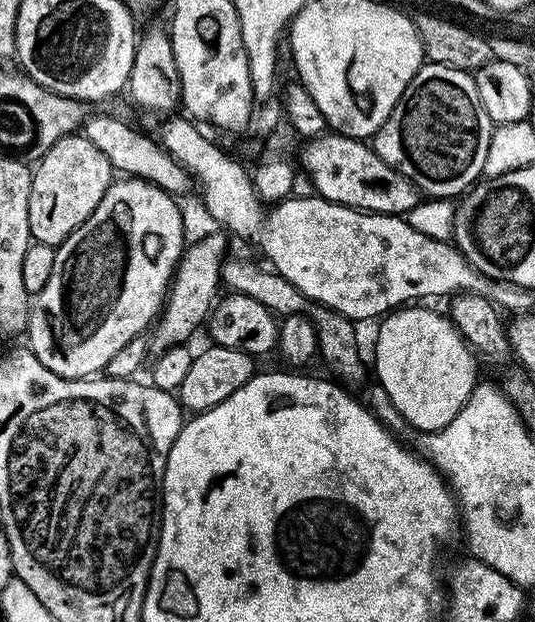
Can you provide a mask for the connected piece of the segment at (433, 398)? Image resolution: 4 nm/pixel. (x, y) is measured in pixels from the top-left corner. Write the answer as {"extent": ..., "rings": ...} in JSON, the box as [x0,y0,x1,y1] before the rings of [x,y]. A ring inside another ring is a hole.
{"extent":[375,305,477,431],"rings":[[[404,305],[384,316],[382,316],[379,327],[379,336],[375,339],[375,376],[380,385],[385,389],[385,393],[390,397],[391,404],[401,413],[401,417],[405,417],[405,421],[409,421],[409,425],[414,427],[416,431],[440,431],[445,425],[456,422],[460,418],[465,401],[469,397],[469,393],[473,390],[477,382],[475,376],[475,358],[476,352],[472,350],[466,339],[454,323],[446,314],[438,315],[435,311],[430,311],[427,305]]]}

